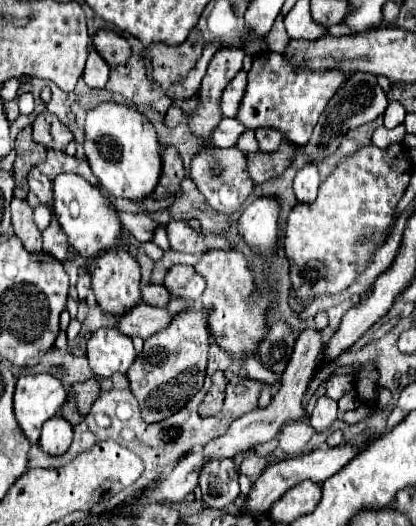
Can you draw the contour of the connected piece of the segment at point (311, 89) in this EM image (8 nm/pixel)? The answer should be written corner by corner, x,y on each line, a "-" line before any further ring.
264,52
252,62
252,70
248,72
246,96
236,118
242,120
242,124
246,124
248,130
274,128
282,132
284,138
292,144
304,146
310,140
312,128
316,126
326,104
348,78
350,76
342,70
318,72
306,68
292,68
284,54

